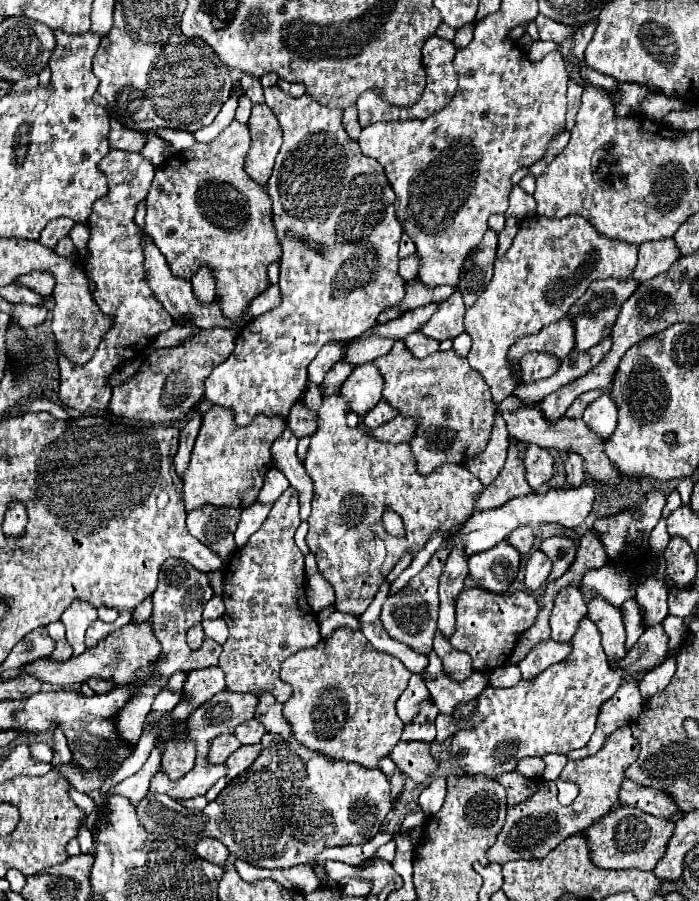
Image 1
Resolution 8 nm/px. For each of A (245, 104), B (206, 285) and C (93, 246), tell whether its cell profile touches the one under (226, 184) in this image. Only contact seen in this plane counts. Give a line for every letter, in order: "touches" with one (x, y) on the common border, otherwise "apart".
A: touches (240, 122)
B: touches (213, 277)
C: touches (150, 184)

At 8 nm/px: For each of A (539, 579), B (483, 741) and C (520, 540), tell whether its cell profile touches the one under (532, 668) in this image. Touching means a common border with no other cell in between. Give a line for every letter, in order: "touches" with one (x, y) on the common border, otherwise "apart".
A: apart
B: touches (550, 665)
C: apart

